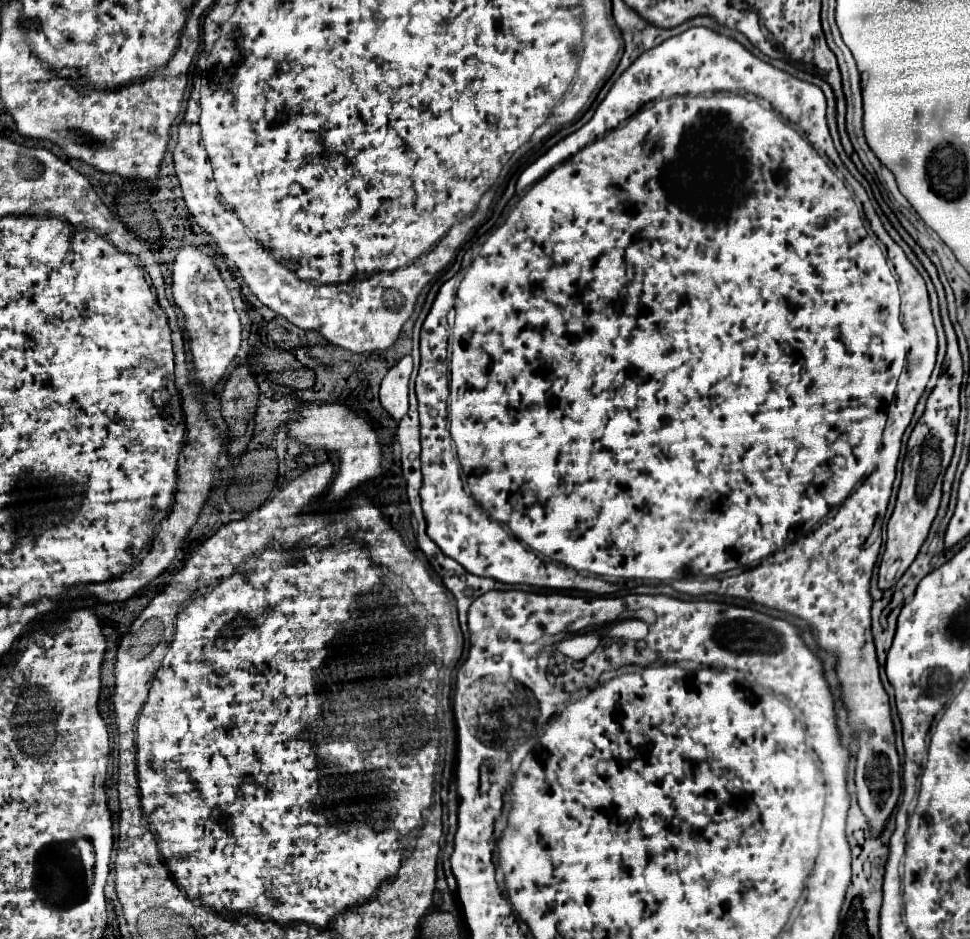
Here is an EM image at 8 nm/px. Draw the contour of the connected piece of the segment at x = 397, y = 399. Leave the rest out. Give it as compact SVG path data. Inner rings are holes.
M404 356L388 370L380 384L380 402L394 420L400 420L408 410L408 380L412 372L412 356Z

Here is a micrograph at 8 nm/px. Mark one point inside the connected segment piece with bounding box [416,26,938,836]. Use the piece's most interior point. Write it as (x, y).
(628, 398)

